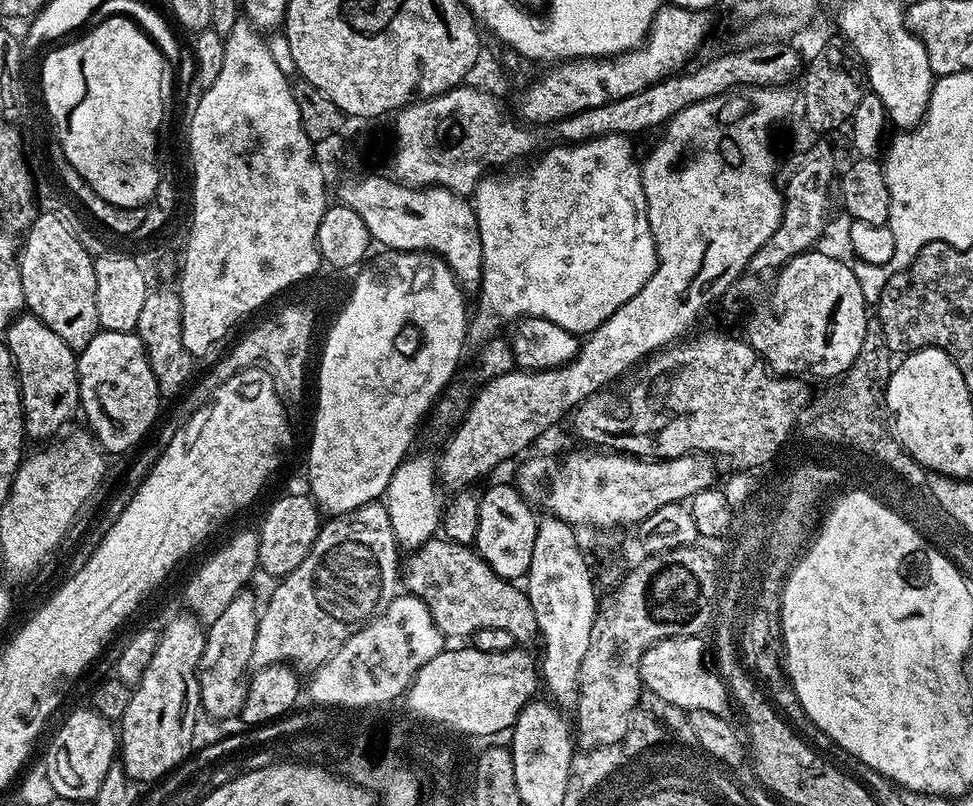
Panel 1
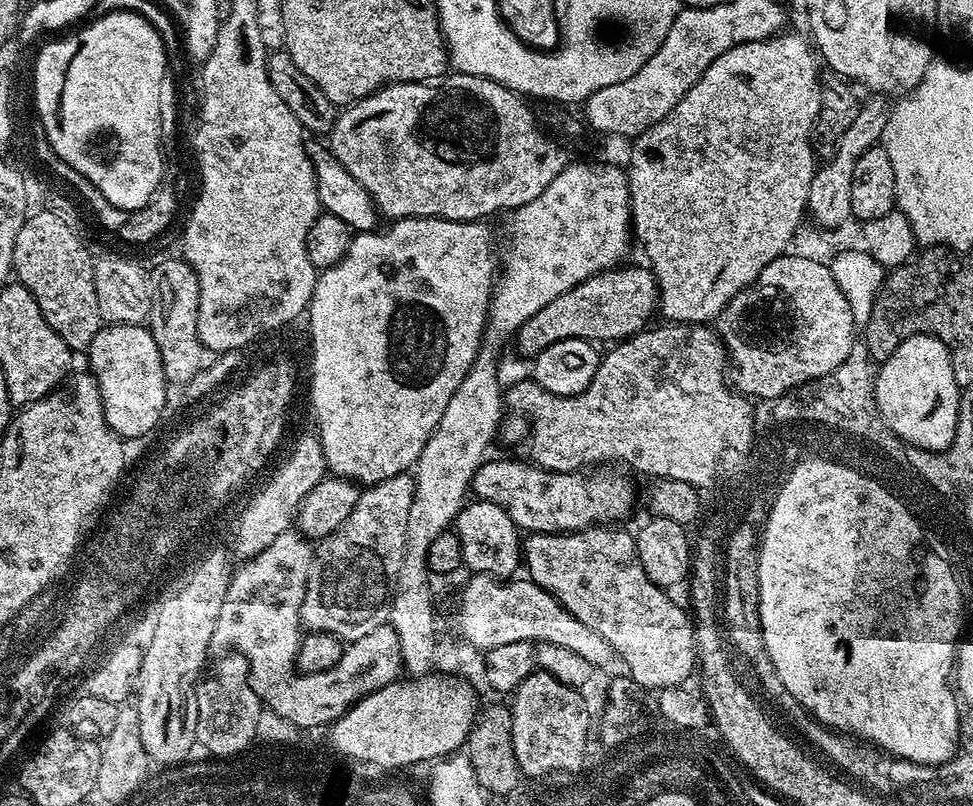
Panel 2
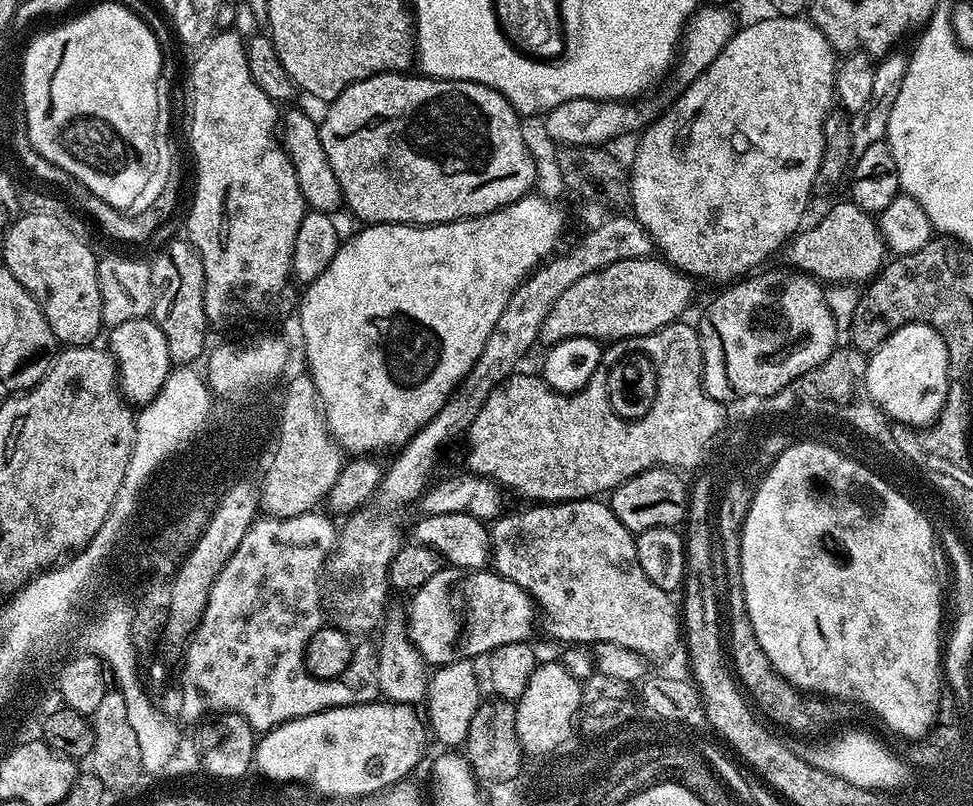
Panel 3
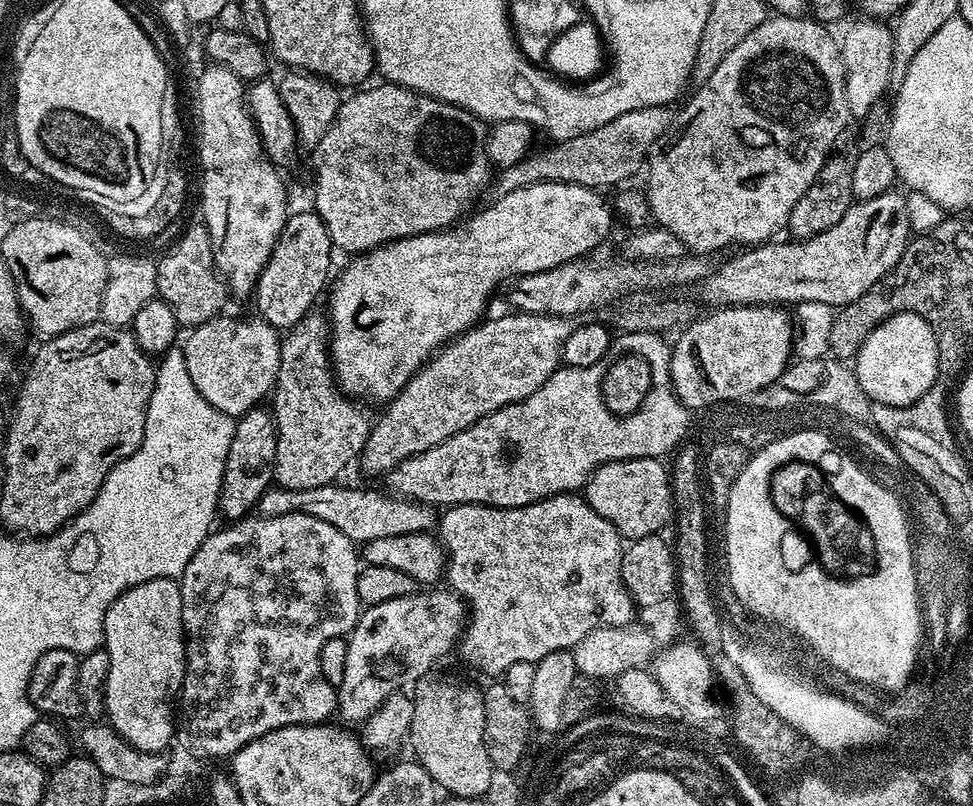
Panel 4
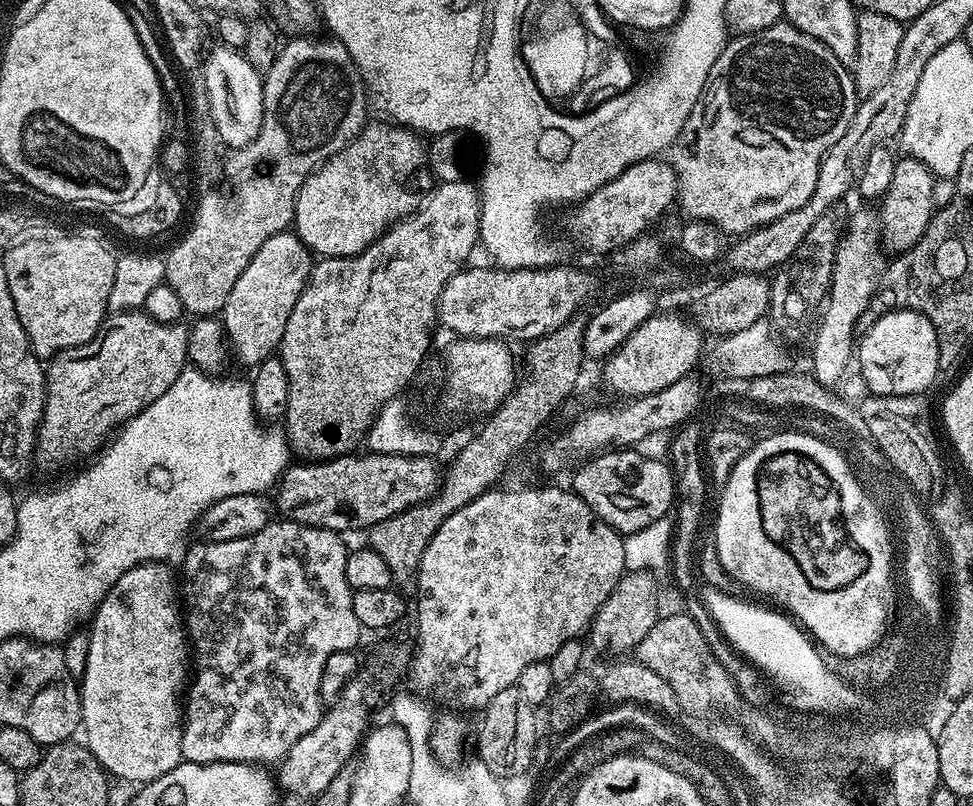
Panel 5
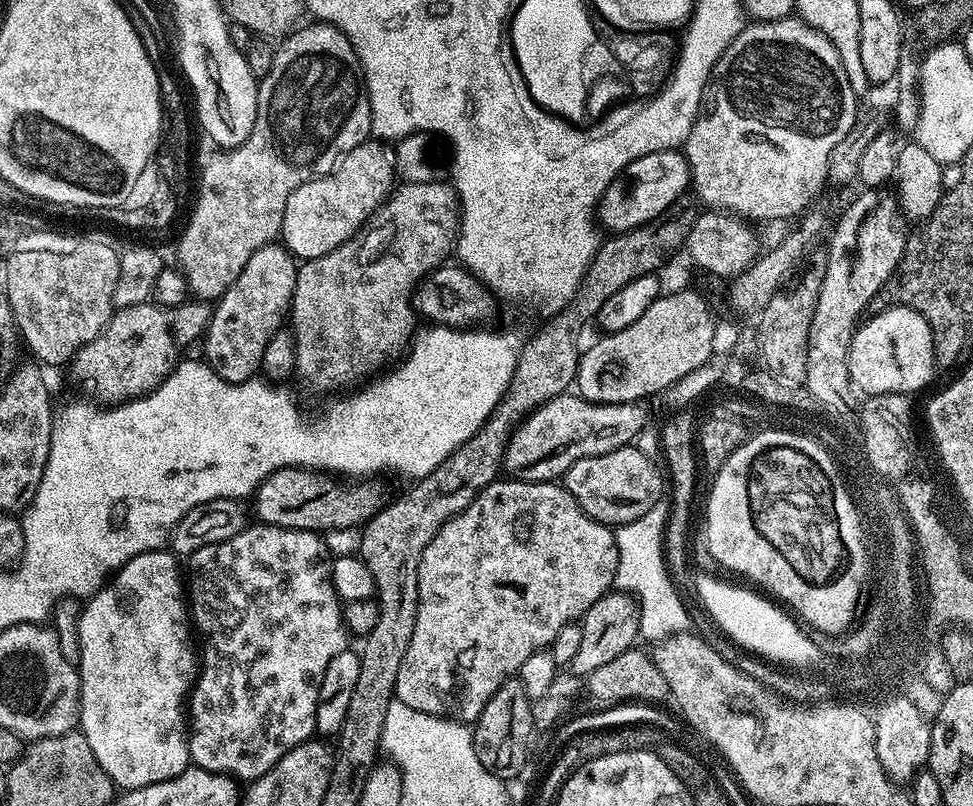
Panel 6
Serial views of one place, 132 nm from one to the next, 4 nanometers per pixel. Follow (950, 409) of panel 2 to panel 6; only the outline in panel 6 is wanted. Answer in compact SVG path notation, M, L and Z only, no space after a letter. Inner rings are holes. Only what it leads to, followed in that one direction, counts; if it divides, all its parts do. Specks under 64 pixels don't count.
M888 308L868 317L865 324L863 321L855 329L849 344L848 368L853 385L868 396L880 396L883 392L916 394L919 388L926 387L936 362L926 318L909 308Z

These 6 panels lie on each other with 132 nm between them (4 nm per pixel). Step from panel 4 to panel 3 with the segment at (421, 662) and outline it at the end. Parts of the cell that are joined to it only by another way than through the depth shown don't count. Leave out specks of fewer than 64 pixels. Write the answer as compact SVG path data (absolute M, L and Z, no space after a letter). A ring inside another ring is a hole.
M441 567L430 582L411 593L408 604L408 620L406 631L412 645L420 651L420 655L432 666L456 663L459 660L475 661L483 658L498 646L506 646L510 642L525 642L532 632L532 623L537 623L538 612L532 603L532 597L510 582L499 576L495 570L469 570L467 568Z

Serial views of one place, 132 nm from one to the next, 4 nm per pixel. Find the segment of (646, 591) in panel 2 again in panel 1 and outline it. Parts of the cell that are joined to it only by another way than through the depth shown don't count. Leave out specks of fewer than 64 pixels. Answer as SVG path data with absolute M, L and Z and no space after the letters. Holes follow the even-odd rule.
M679 636L660 640L642 654L640 683L663 701L672 703L684 713L705 711L727 717L730 693L719 671L713 670L706 655L706 644L700 636Z

